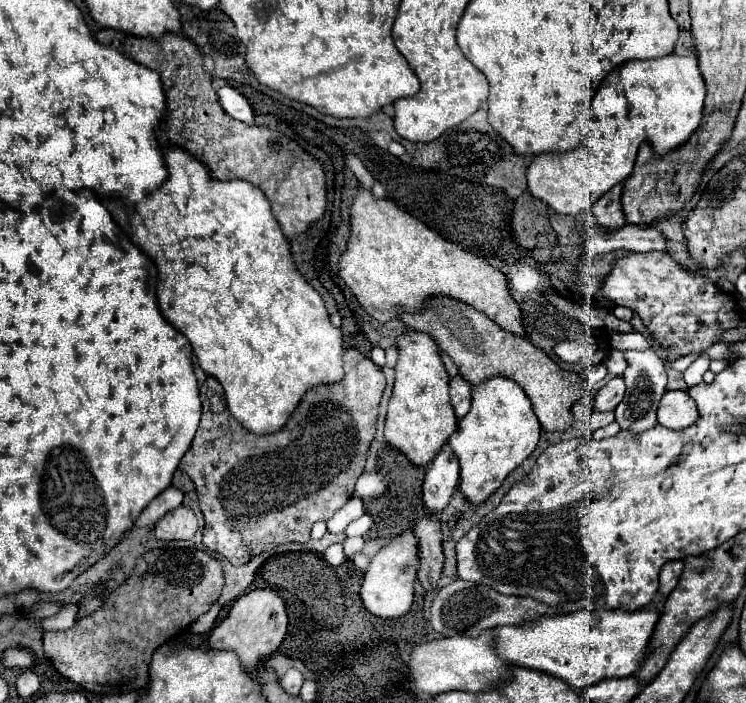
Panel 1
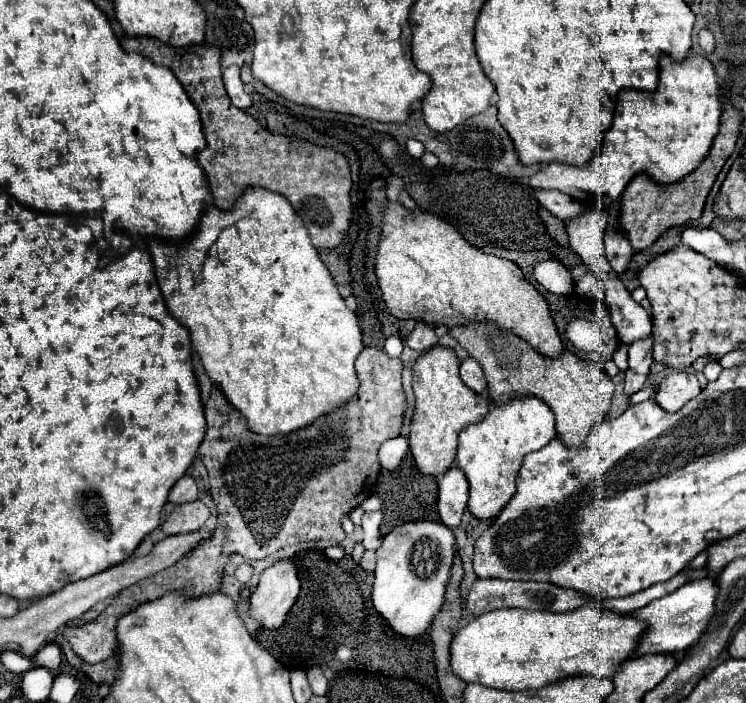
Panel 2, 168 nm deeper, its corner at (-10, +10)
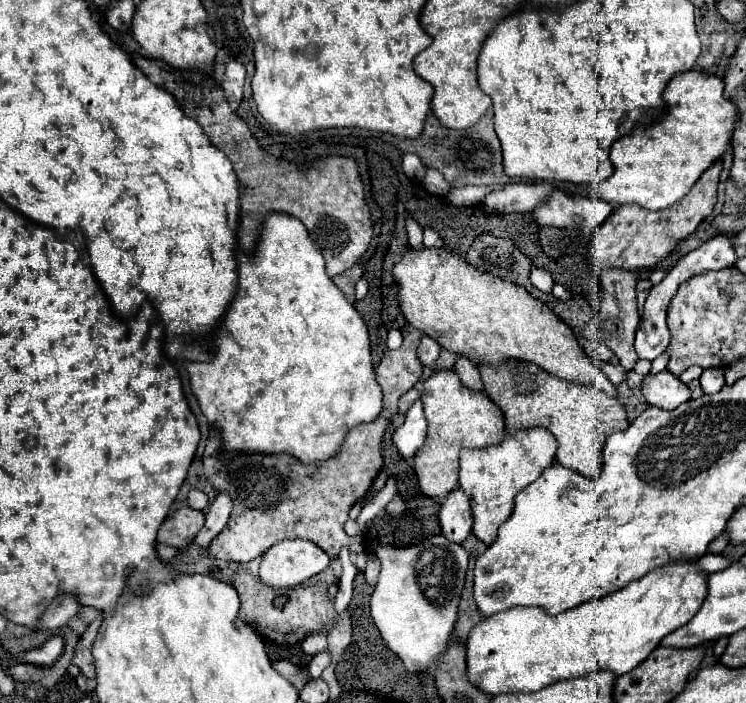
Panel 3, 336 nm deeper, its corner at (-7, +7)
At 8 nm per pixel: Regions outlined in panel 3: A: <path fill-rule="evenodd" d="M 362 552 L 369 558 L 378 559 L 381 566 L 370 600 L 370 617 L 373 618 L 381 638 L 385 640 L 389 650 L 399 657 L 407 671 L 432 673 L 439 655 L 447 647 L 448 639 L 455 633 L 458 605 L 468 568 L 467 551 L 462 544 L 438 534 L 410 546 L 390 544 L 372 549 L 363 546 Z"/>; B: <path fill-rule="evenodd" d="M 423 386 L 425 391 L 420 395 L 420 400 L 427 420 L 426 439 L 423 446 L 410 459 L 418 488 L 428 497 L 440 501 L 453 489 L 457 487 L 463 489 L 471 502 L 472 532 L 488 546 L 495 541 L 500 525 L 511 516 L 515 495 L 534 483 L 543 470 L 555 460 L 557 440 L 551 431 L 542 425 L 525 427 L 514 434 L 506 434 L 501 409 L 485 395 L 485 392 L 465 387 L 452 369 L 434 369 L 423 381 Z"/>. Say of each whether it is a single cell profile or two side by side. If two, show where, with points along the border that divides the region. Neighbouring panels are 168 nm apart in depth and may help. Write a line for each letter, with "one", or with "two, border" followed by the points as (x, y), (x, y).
A: one
B: two, border (505, 433), (495, 444), (480, 448), (463, 447), (459, 451), (458, 486)

